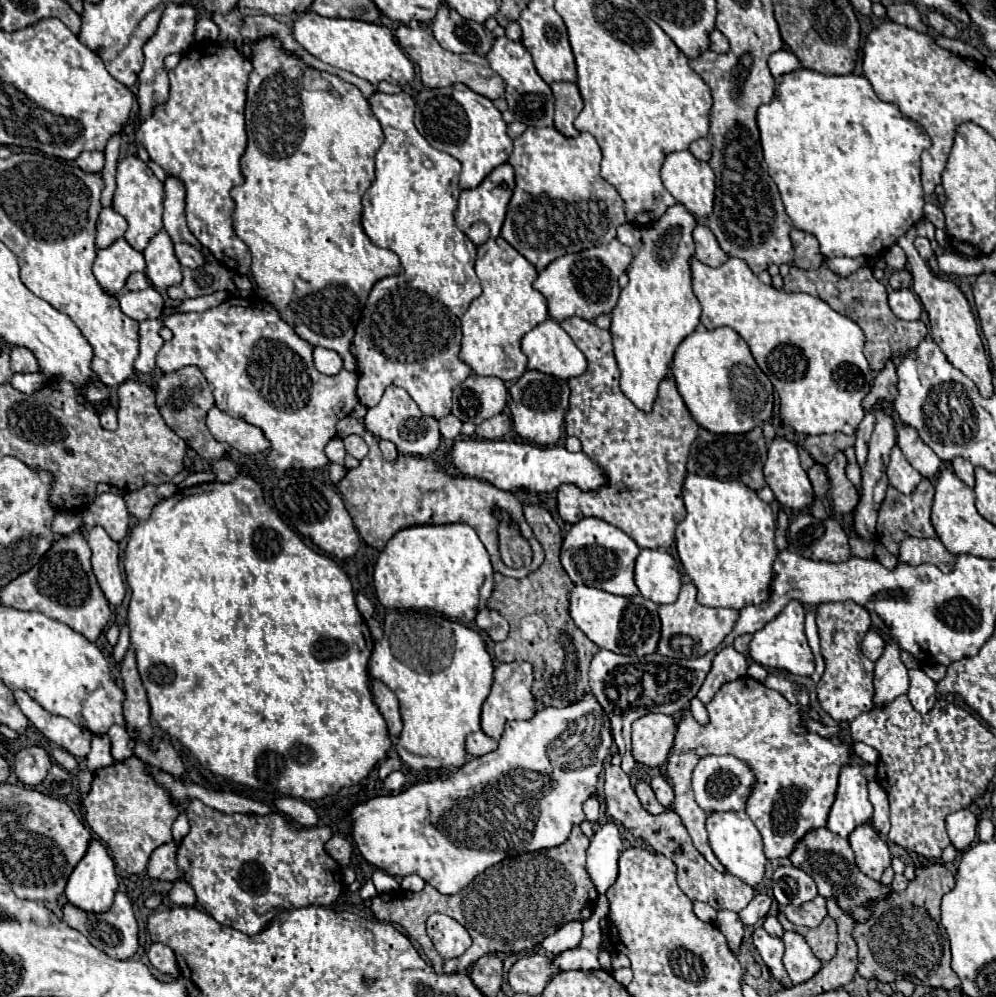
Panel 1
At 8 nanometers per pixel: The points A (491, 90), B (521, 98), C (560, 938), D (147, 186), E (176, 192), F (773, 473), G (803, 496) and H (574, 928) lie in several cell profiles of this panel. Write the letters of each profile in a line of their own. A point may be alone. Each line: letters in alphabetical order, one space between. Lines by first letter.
A
B
C H
D
E
F G

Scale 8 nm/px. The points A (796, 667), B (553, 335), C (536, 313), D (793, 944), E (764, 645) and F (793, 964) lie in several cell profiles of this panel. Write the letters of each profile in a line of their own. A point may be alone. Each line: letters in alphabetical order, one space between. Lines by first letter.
A E
B
C
D F

